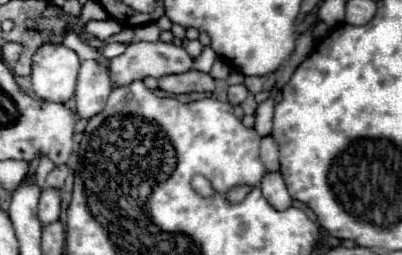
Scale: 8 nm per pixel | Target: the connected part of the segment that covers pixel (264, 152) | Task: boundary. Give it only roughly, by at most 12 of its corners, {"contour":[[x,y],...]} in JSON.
{"contour":[[260,139],[260,157],[268,171],[278,171],[278,145]]}

